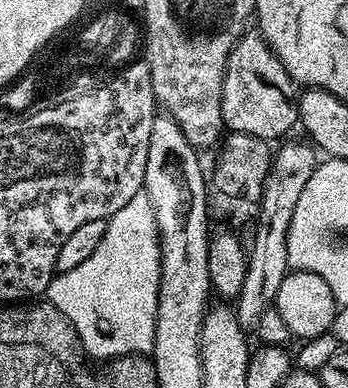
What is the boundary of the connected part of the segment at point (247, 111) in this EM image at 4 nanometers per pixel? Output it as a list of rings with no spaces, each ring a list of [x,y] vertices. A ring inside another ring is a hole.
[[[246,32],[228,57],[222,84],[224,126],[234,133],[249,133],[267,140],[283,139],[298,122],[297,87],[282,60],[259,32]],[[253,33],[253,34],[252,34]],[[293,97],[293,98],[292,98]]]

